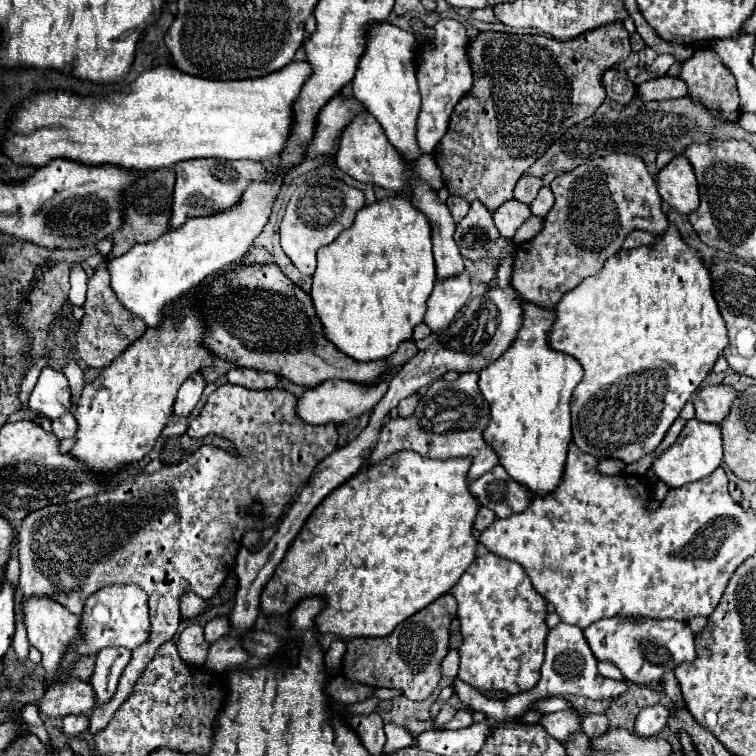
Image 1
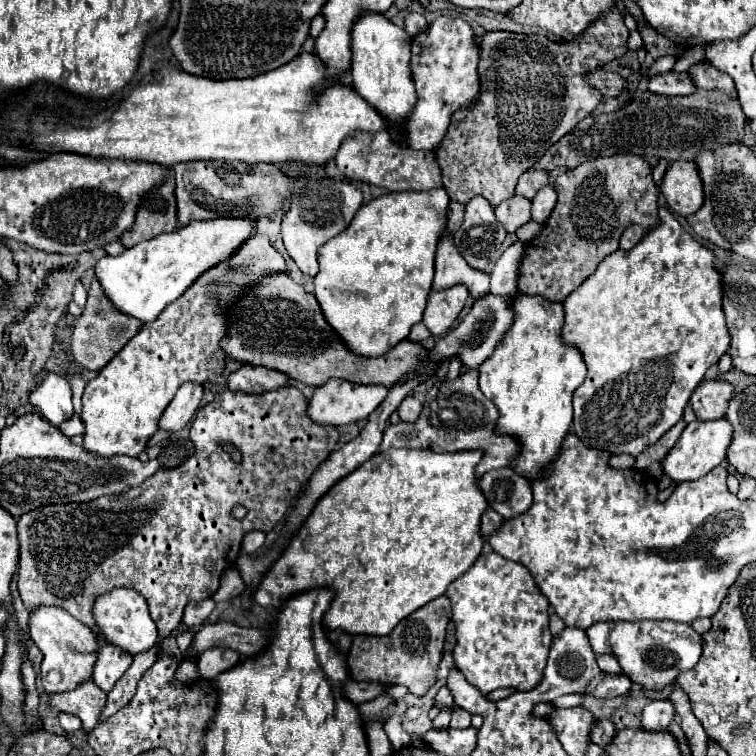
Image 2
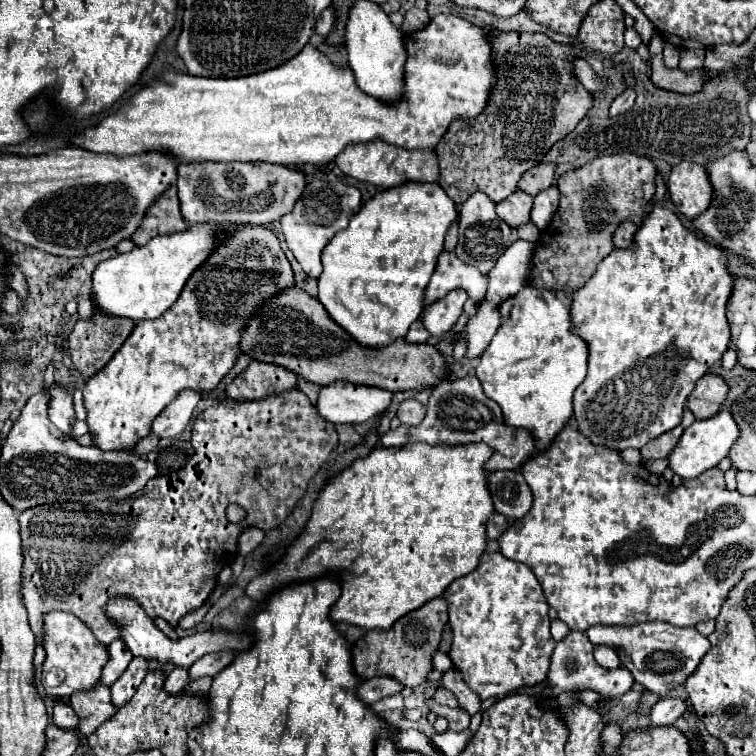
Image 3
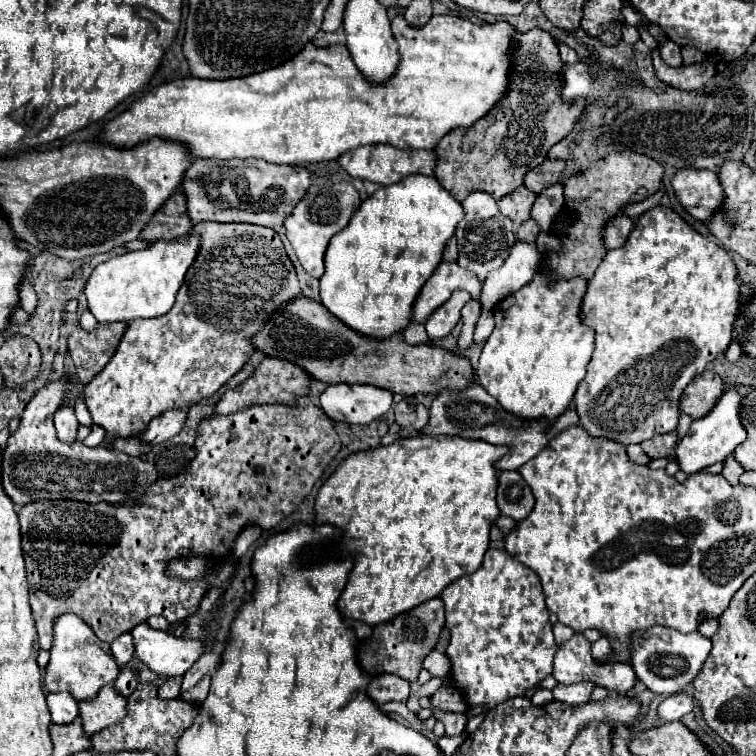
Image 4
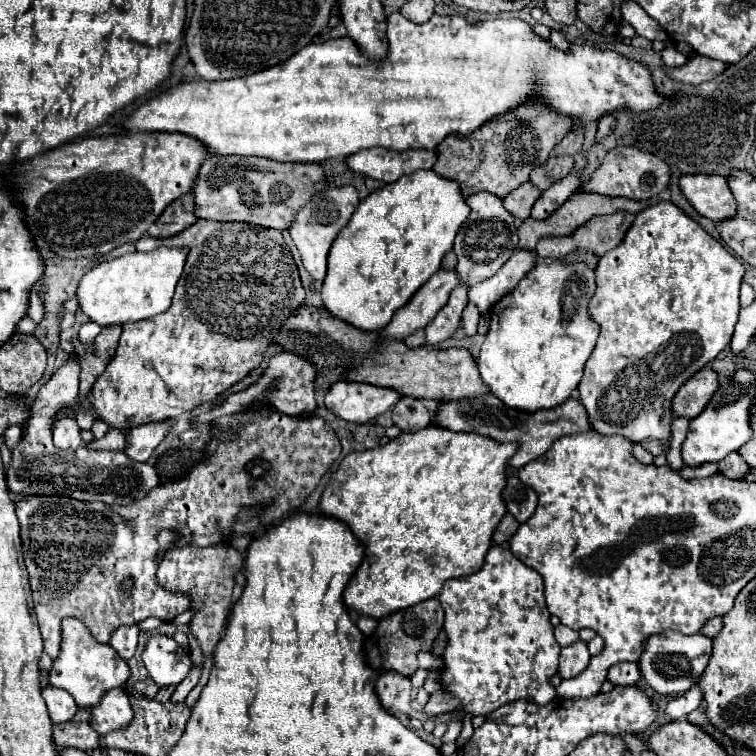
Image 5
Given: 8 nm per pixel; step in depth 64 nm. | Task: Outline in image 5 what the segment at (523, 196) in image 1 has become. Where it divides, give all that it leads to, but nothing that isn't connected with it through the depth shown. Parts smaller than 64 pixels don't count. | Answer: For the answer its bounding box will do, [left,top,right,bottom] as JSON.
[530,156,574,190]

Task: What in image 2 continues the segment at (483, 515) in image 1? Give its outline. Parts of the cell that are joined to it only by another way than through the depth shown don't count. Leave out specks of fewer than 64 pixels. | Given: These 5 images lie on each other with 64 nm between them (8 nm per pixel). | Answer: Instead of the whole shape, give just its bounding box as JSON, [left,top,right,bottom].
[482,508,504,538]

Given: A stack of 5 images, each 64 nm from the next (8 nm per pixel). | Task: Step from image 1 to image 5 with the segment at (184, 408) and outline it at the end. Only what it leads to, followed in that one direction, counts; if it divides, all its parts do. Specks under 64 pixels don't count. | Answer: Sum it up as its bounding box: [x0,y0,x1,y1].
[122,422,170,462]

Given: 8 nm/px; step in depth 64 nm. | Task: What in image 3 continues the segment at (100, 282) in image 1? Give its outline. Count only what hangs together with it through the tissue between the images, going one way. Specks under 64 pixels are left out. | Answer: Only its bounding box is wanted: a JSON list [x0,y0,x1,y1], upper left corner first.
[68,312,132,376]

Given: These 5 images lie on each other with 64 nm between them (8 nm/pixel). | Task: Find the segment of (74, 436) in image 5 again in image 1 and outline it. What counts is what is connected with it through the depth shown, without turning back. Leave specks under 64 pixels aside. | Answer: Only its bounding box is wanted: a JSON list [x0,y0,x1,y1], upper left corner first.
[28,368,72,420]

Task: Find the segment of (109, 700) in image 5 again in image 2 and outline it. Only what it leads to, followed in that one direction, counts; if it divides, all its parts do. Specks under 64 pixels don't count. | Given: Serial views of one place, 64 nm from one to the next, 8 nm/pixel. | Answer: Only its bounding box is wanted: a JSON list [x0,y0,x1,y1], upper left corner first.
[50,680,106,734]

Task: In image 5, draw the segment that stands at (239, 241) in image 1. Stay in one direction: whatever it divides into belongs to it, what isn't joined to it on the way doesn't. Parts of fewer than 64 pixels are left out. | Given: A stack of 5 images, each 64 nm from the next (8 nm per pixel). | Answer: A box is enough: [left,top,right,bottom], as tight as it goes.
[76,248,186,326]

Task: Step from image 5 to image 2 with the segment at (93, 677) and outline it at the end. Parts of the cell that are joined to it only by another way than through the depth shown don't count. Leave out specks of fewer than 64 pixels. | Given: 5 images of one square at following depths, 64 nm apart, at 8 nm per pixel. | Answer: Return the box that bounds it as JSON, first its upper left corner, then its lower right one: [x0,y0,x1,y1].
[28,608,98,694]

